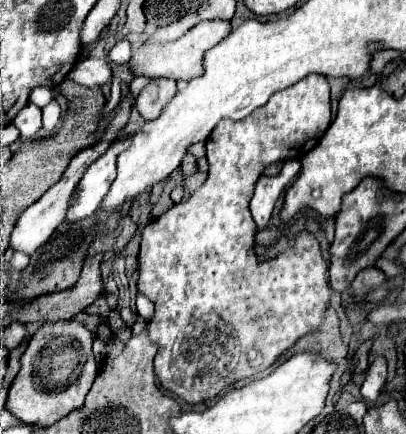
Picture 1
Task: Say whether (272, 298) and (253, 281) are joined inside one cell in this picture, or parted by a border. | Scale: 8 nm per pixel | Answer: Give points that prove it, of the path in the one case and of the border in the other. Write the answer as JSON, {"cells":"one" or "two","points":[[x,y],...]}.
{"cells":"one","points":[[260,293]]}

